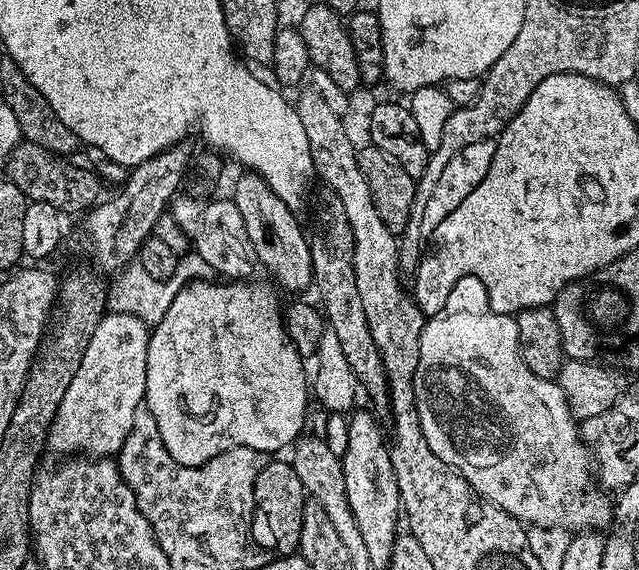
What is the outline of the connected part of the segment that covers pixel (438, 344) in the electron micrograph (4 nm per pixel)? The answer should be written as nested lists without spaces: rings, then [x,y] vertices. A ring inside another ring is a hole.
[[[452,310],[433,315],[427,321],[420,336],[420,348],[416,355],[416,374],[420,382],[422,378],[422,387],[419,385],[416,390],[418,423],[422,426],[422,434],[426,437],[426,442],[432,448],[434,455],[444,464],[457,470],[459,474],[463,474],[470,487],[481,498],[508,512],[523,524],[544,528],[564,528],[571,532],[594,532],[602,528],[598,526],[608,525],[610,510],[612,514],[612,502],[605,498],[607,495],[596,485],[591,447],[587,443],[586,446],[582,443],[582,434],[578,431],[579,423],[575,419],[573,410],[570,409],[570,401],[564,396],[557,381],[536,376],[536,372],[532,372],[532,368],[528,368],[528,364],[522,359],[522,349],[518,343],[517,317],[506,312],[481,314],[478,310]]]

